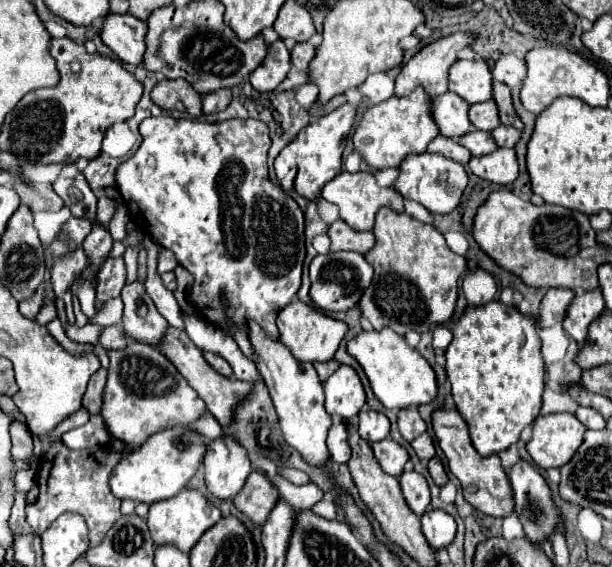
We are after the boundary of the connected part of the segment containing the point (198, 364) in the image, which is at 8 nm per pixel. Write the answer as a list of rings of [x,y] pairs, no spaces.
[[[168,327],[166,333],[164,333],[164,341],[160,341],[156,347],[178,369],[178,373],[188,381],[188,385],[200,395],[200,399],[206,403],[206,409],[218,419],[218,423],[222,427],[228,427],[230,421],[232,421],[236,403],[240,403],[240,397],[244,397],[244,393],[248,393],[248,389],[252,389],[252,383],[240,381],[240,379],[232,379],[232,377],[222,377],[220,373],[216,373],[204,361],[202,351],[190,341],[190,337],[186,335],[186,331],[182,331],[182,329]]]

